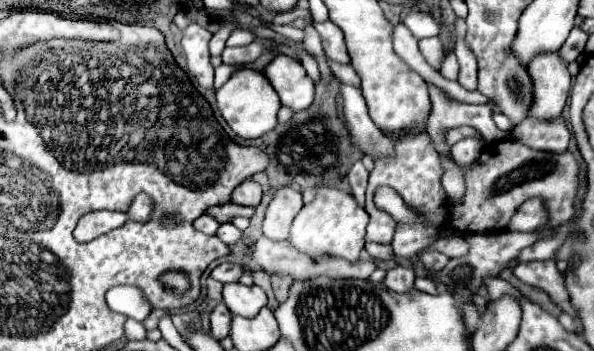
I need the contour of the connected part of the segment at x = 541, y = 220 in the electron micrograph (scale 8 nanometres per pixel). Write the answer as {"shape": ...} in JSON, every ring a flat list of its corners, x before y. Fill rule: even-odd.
{"shape":[[529,199,525,201,515,217,511,219,511,231,535,231,537,227,547,223,547,211,543,201,539,199]]}

